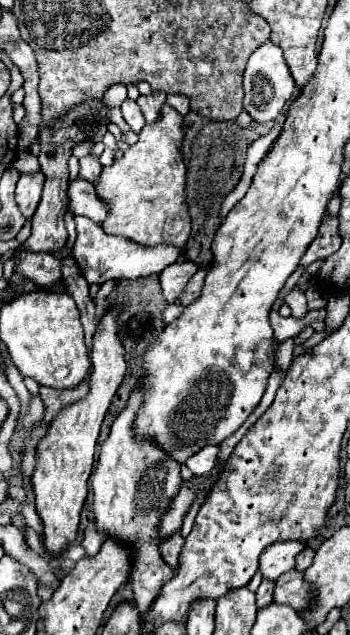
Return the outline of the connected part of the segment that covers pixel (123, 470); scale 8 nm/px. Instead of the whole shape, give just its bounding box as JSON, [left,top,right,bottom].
[93,386,183,614]

